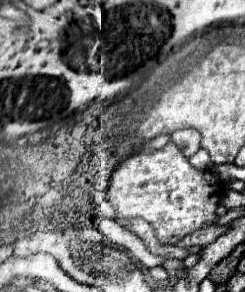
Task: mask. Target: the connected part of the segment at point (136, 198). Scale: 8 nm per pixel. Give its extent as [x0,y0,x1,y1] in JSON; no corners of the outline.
[107,142,221,244]

